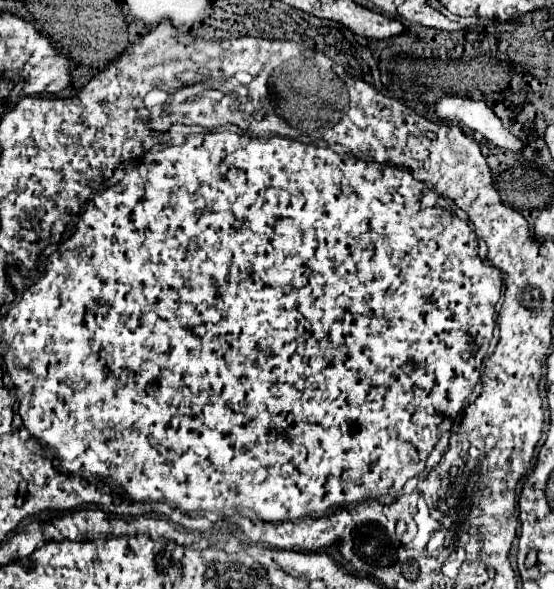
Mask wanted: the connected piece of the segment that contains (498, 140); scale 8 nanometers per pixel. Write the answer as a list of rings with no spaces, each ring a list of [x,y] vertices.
[[[443,97],[435,103],[435,113],[441,121],[455,123],[459,127],[467,127],[475,133],[481,133],[497,147],[509,149],[513,153],[523,151],[523,143],[507,127],[503,127],[501,119],[483,101],[471,101],[463,97]]]

